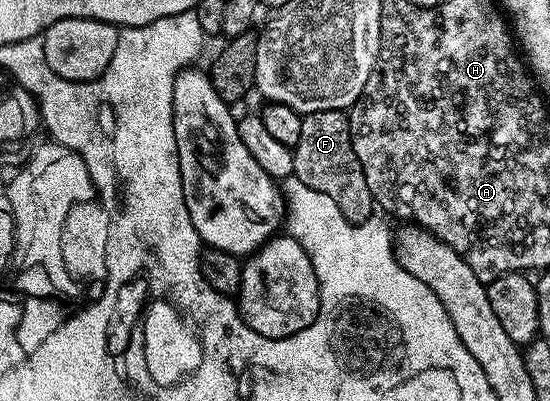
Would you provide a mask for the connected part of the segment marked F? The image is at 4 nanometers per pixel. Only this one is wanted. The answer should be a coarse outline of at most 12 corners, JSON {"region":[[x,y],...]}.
{"region":[[345,111],[305,113],[293,179],[348,222],[375,215]]}

